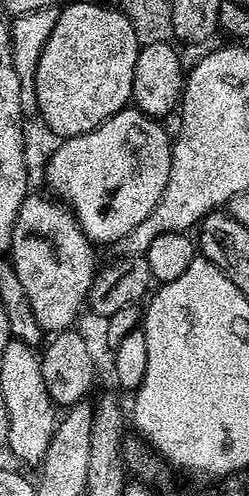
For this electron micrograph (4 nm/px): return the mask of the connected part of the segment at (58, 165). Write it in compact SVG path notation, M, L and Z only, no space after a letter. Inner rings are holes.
M128 106L97 126L97 130L80 136L68 136L56 143L59 145L55 153L48 158L47 184L52 188L50 191L73 209L79 229L96 245L113 246L117 238L125 238L133 226L141 226L141 222L153 214L153 206L161 202L161 194L165 194L165 182L169 182L173 136L159 124L162 123L156 117L147 116L139 108Z

